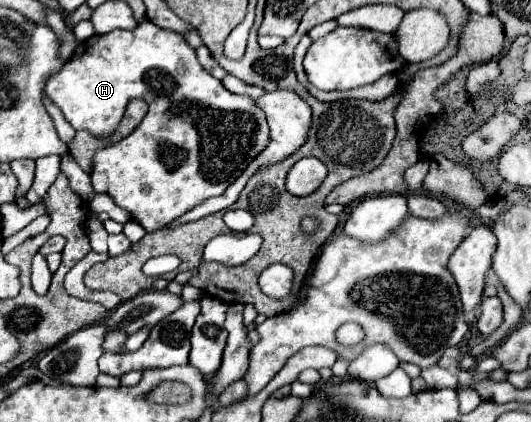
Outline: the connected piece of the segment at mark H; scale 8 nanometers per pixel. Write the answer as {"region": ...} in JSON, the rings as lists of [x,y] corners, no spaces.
{"region":[[[142,21],[134,31],[116,29],[104,37],[82,41],[62,69],[48,79],[46,93],[62,109],[66,121],[74,129],[86,129],[94,135],[110,135],[120,123],[128,101],[142,99],[144,95],[148,103],[146,119],[120,143],[102,147],[94,153],[90,177],[96,193],[108,193],[122,209],[132,213],[132,219],[146,231],[162,229],[208,197],[224,193],[270,143],[264,111],[254,99],[224,89],[222,81],[202,69],[196,51],[180,33],[162,29],[152,21]]]}

